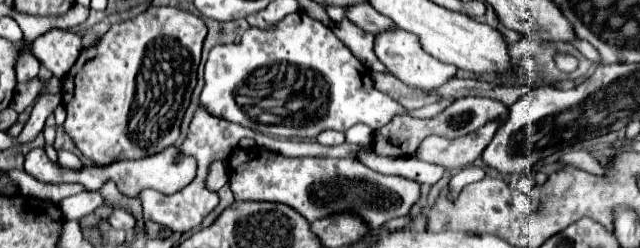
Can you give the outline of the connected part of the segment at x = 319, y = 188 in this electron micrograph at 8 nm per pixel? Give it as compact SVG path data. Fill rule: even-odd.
M236 147L228 157L230 189L236 201L276 201L294 207L310 223L338 213L354 209L370 221L372 229L382 223L408 215L410 207L420 197L420 185L406 177L382 175L364 167L356 159L330 159L330 157L284 157L280 153L264 149L246 151Z

